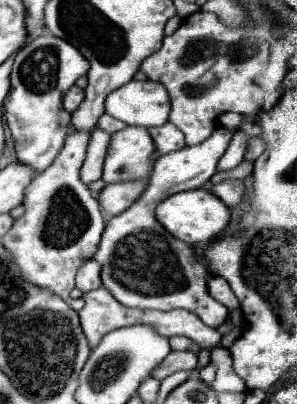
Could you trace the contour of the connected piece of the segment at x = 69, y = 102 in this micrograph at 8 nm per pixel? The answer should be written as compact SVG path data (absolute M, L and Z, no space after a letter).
M74 85L74 87L64 95L64 109L66 109L68 113L74 113L74 111L78 109L78 105L80 105L82 99L84 99L84 91Z

